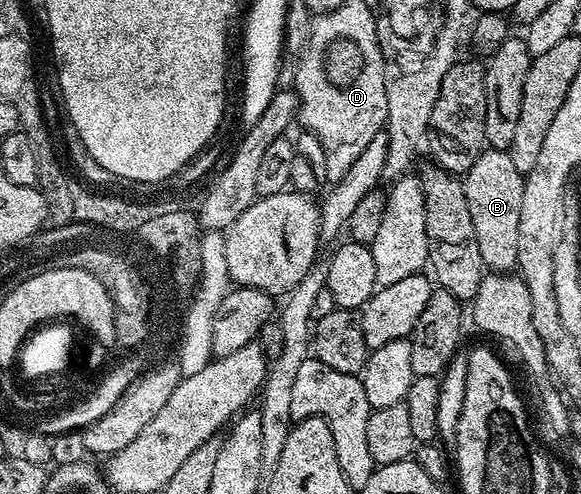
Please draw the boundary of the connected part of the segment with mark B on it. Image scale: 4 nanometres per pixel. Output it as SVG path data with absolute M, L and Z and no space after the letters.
M484 148L473 163L473 168L462 175L465 201L469 204L469 216L477 236L477 248L481 248L481 260L488 271L511 272L517 267L517 232L521 225L524 177L517 172L508 151L490 148Z

